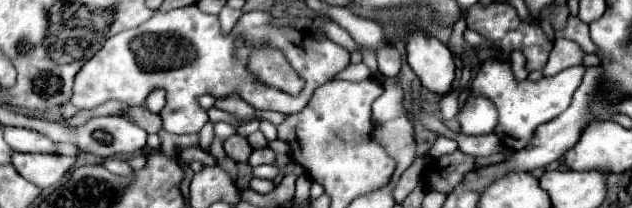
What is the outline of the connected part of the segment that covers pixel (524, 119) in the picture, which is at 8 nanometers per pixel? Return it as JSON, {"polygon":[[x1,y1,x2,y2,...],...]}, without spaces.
{"polygon":[[491,57,481,63,479,71,475,73,475,77,471,81,471,89,487,95,495,103,495,107,499,111,499,123,495,127,495,135,501,139,501,143,505,147,519,151,531,141,533,131,541,123,551,121,553,117,561,115,569,107,571,97,573,97,577,85,581,85,583,75,585,75,585,67,575,65,575,67,569,67,565,71,557,73,557,77,543,77,541,81,531,81,531,79,517,81,513,77,509,59]]}

